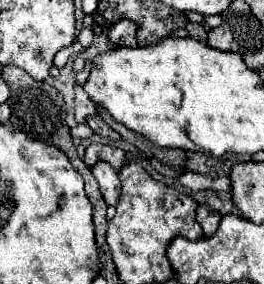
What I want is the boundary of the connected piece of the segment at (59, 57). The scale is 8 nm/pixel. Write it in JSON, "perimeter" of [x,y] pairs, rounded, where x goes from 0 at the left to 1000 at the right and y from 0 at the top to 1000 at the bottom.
{"perimeter":[[[288,144],[273,155],[273,162],[242,169],[220,183],[201,208],[201,225],[227,243],[250,229],[265,197],[314,176],[318,165]]]}

